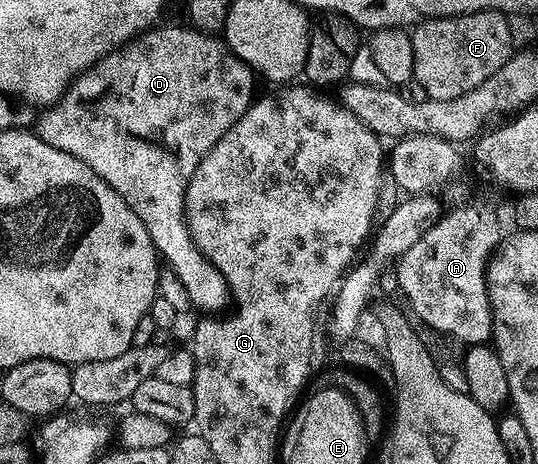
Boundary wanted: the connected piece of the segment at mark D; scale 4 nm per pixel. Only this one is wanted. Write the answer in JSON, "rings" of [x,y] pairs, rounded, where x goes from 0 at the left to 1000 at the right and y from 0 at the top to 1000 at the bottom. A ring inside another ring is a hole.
{"rings":[[[344,56],[346,60],[297,58],[257,73],[240,91],[225,95],[217,108],[203,112],[201,119],[190,121],[178,136],[167,138],[158,153],[143,162],[123,188],[119,203],[97,228],[86,231],[74,241],[65,265],[65,287],[87,313],[95,313],[117,330],[132,330],[132,338],[154,347],[154,356],[162,356],[162,364],[169,364],[199,399],[206,399],[206,407],[214,407],[214,416],[221,416],[221,425],[229,425],[229,433],[236,433],[236,442],[253,459],[258,476],[266,476],[266,485],[281,511],[284,530],[292,534],[297,556],[305,565],[307,558],[314,565],[310,567],[312,582],[327,591],[333,606],[338,608],[353,655],[359,662],[366,659],[374,670],[381,670],[374,675],[383,681],[396,683],[407,675],[401,670],[411,670],[424,657],[429,629],[414,588],[407,588],[403,573],[390,567],[375,550],[364,524],[359,522],[355,491],[344,468],[344,407],[355,390],[362,364],[377,347],[381,332],[448,259],[465,222],[472,220],[470,170],[474,172],[474,155],[437,112],[426,108],[401,73],[353,63],[349,56]]]}

